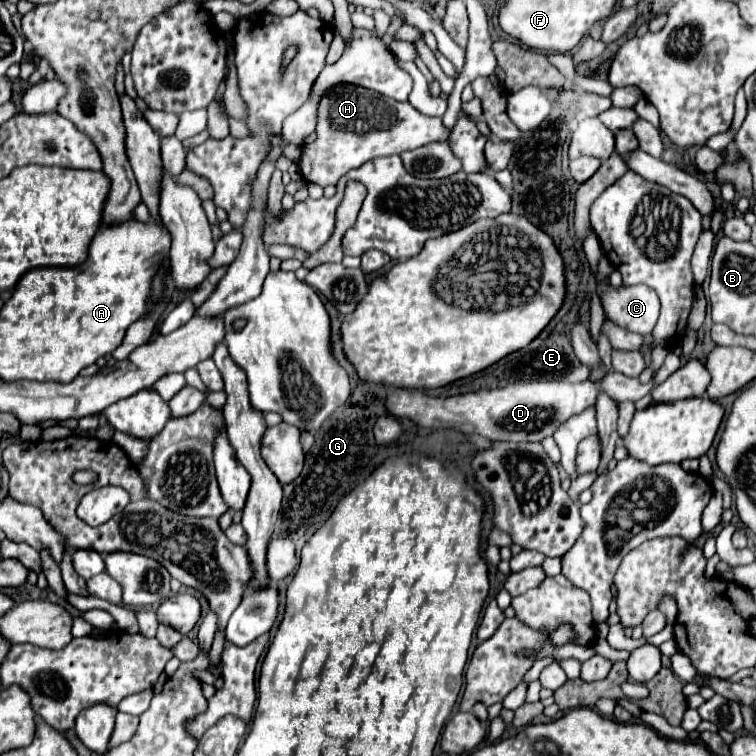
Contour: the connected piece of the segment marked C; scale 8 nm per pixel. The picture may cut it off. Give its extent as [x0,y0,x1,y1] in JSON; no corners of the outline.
[598,282,660,336]

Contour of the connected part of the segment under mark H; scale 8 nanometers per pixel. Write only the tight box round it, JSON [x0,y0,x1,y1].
[300,84,450,188]

